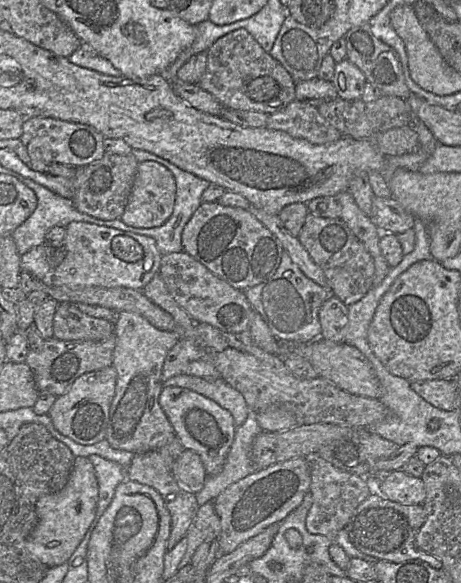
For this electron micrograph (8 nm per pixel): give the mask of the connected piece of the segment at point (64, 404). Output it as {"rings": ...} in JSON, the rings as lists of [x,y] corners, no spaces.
{"rings":[[[112,366],[86,373],[76,379],[63,395],[56,398],[48,413],[55,429],[84,446],[105,440],[110,406],[116,390],[116,379],[117,374]]]}

